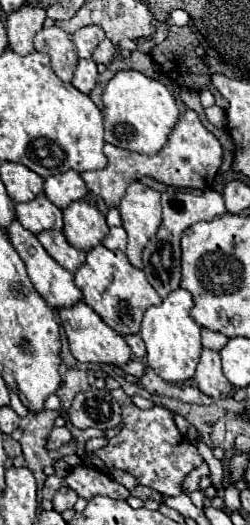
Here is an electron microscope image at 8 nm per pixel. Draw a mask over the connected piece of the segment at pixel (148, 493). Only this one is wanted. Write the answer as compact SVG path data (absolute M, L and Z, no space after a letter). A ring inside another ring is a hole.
M140 484L130 490L130 493L132 496L140 498L143 501L146 501L147 499L153 499L159 504L163 503L163 496L161 494L149 487Z

